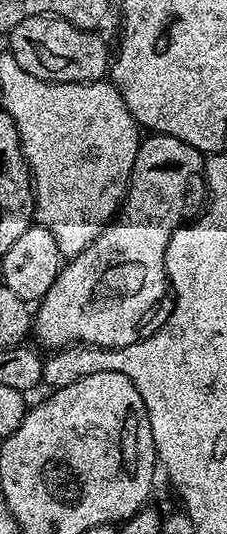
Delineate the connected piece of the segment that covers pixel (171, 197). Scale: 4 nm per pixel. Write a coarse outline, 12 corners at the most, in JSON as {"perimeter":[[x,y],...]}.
{"perimeter":[[139,141],[116,217],[33,311],[53,352],[139,341],[168,240],[207,205],[204,155]]}

